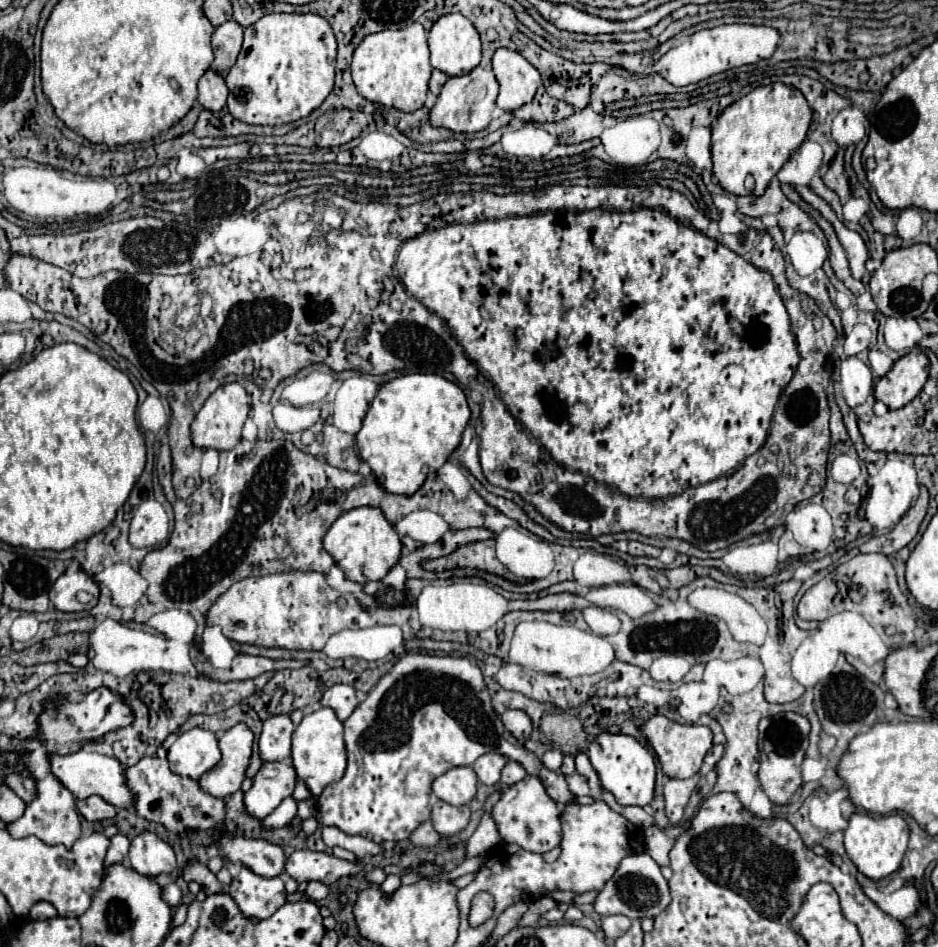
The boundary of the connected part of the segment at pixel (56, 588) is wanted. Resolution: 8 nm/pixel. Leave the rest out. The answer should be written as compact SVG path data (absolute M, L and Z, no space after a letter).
M74 571L74 573L64 573L56 579L56 583L52 585L48 597L50 603L58 609L58 611L68 611L68 613L76 613L76 611L84 611L90 609L92 605L80 605L76 601L76 593L78 591L86 591L90 593L94 599L98 599L98 585L96 581L86 575L84 571Z

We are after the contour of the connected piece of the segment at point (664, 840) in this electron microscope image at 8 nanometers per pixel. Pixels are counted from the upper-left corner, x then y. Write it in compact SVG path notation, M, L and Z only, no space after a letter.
M656 825L648 827L648 829L644 831L644 843L646 843L646 853L648 853L660 867L668 865L668 853L670 853L674 841L672 841L662 829L658 829Z

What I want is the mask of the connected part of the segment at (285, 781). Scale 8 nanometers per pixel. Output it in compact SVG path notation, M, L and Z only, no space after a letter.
M264 763L252 779L250 791L244 793L246 813L254 819L270 815L282 799L290 797L296 785L296 773L290 763Z

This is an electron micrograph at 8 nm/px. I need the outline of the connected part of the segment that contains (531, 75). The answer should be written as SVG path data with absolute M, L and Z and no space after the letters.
M498 49L492 59L496 81L500 83L498 107L504 111L516 111L530 103L540 87L542 79L534 65L530 65L520 53L510 49Z

